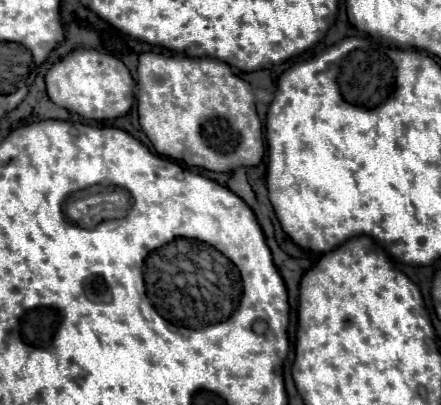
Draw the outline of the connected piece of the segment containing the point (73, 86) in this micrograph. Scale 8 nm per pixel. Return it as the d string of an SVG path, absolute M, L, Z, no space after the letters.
M74 50L46 74L50 100L88 120L112 120L124 116L132 106L132 88L134 80L122 60L96 50Z

